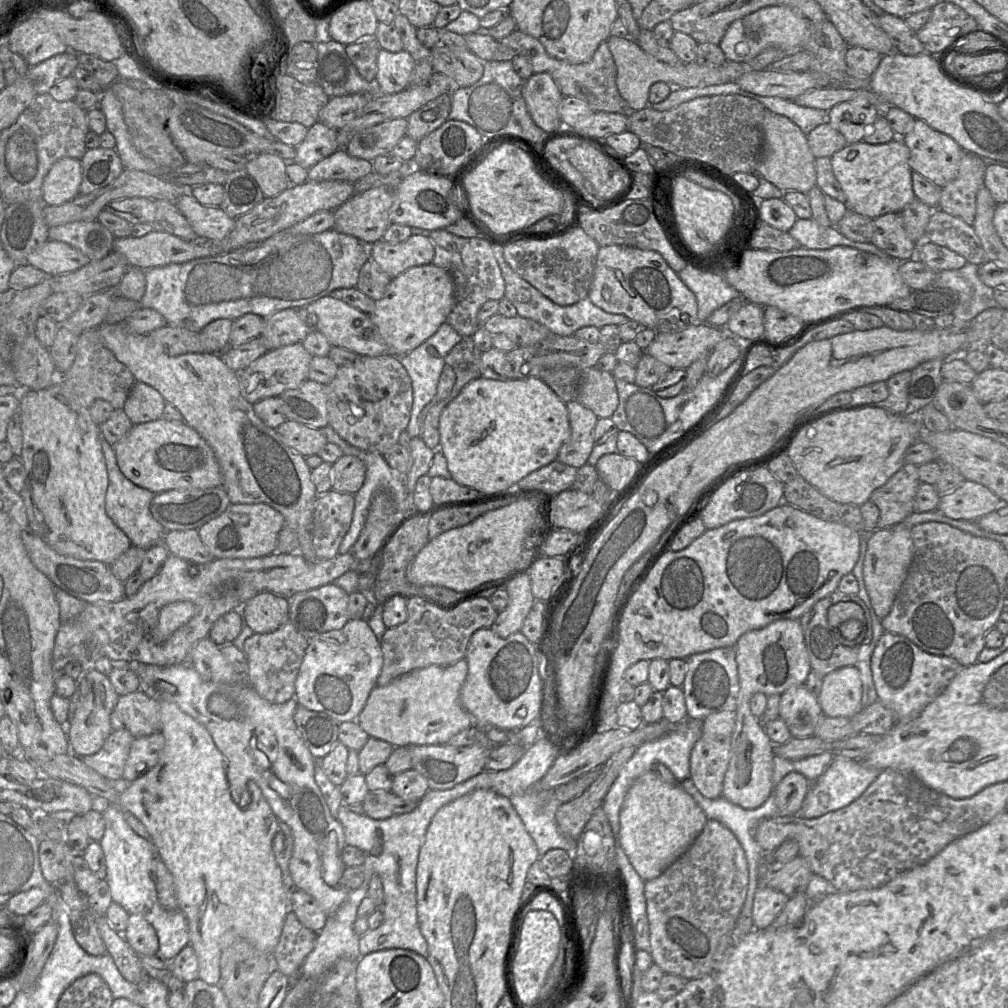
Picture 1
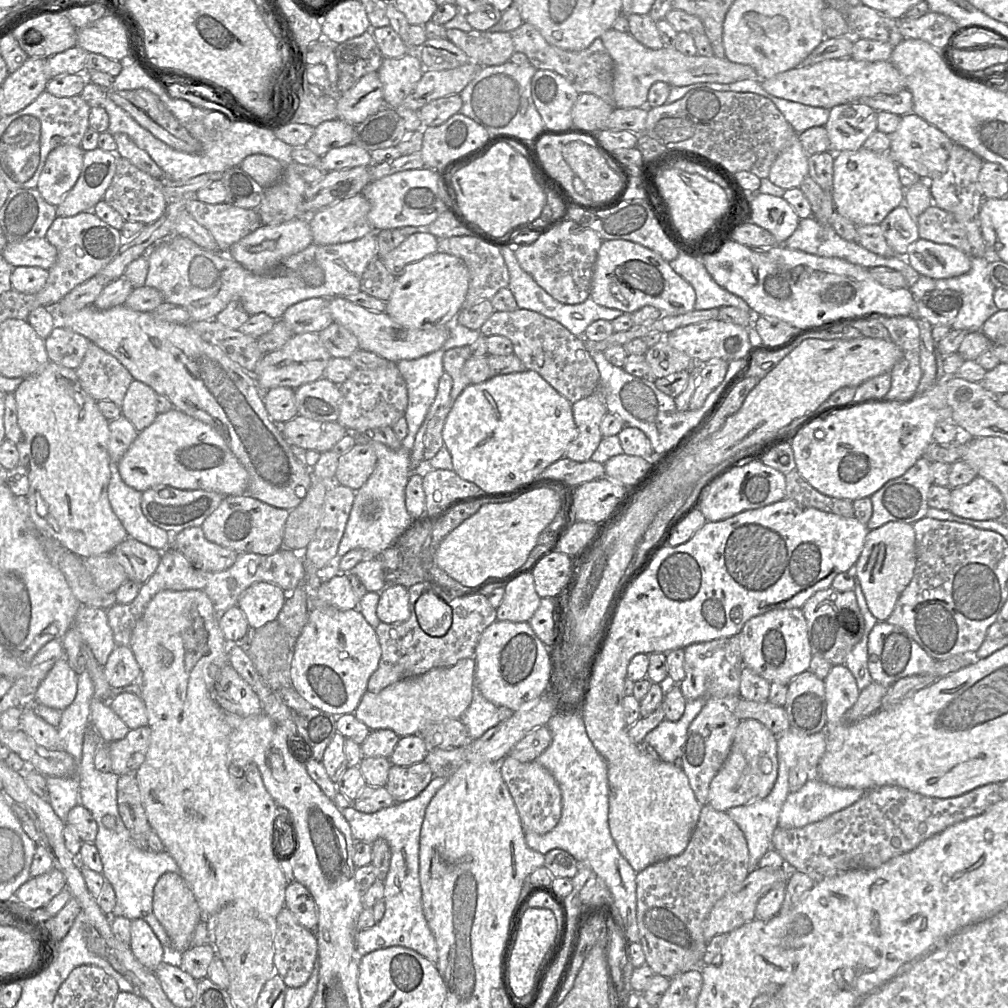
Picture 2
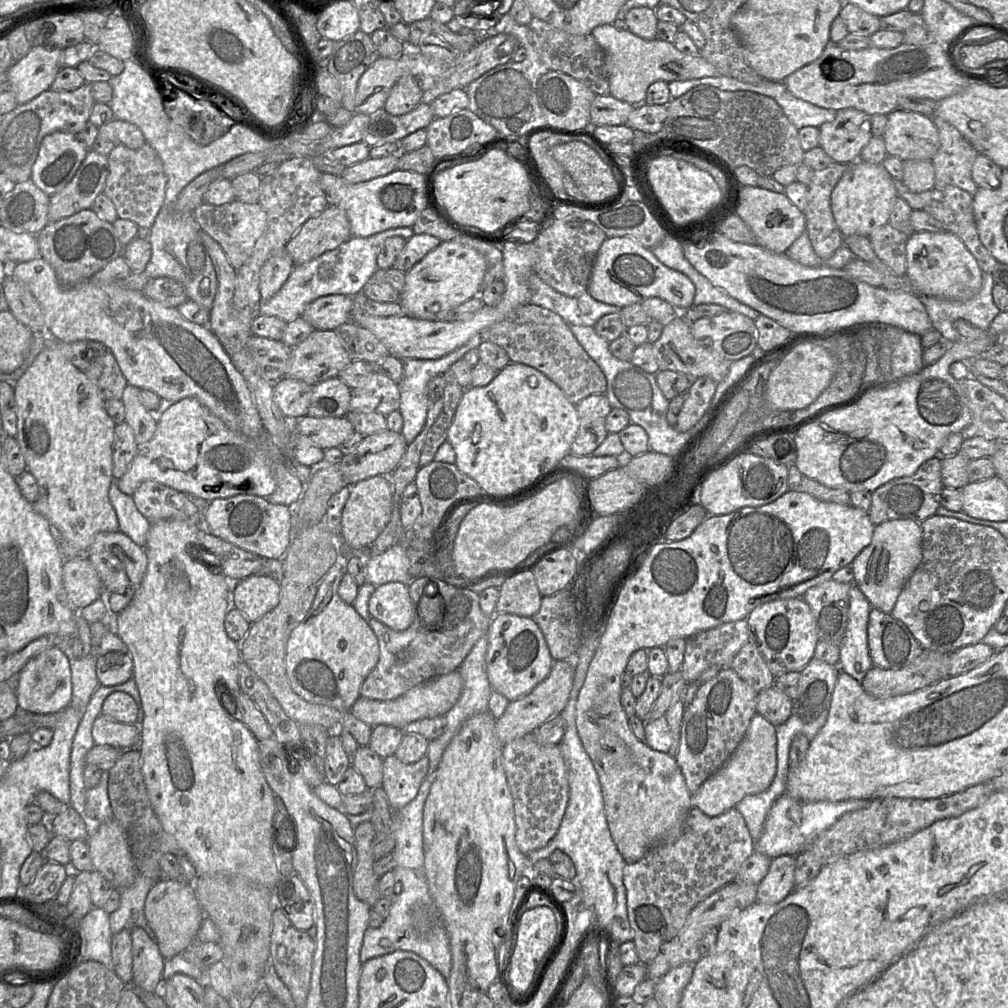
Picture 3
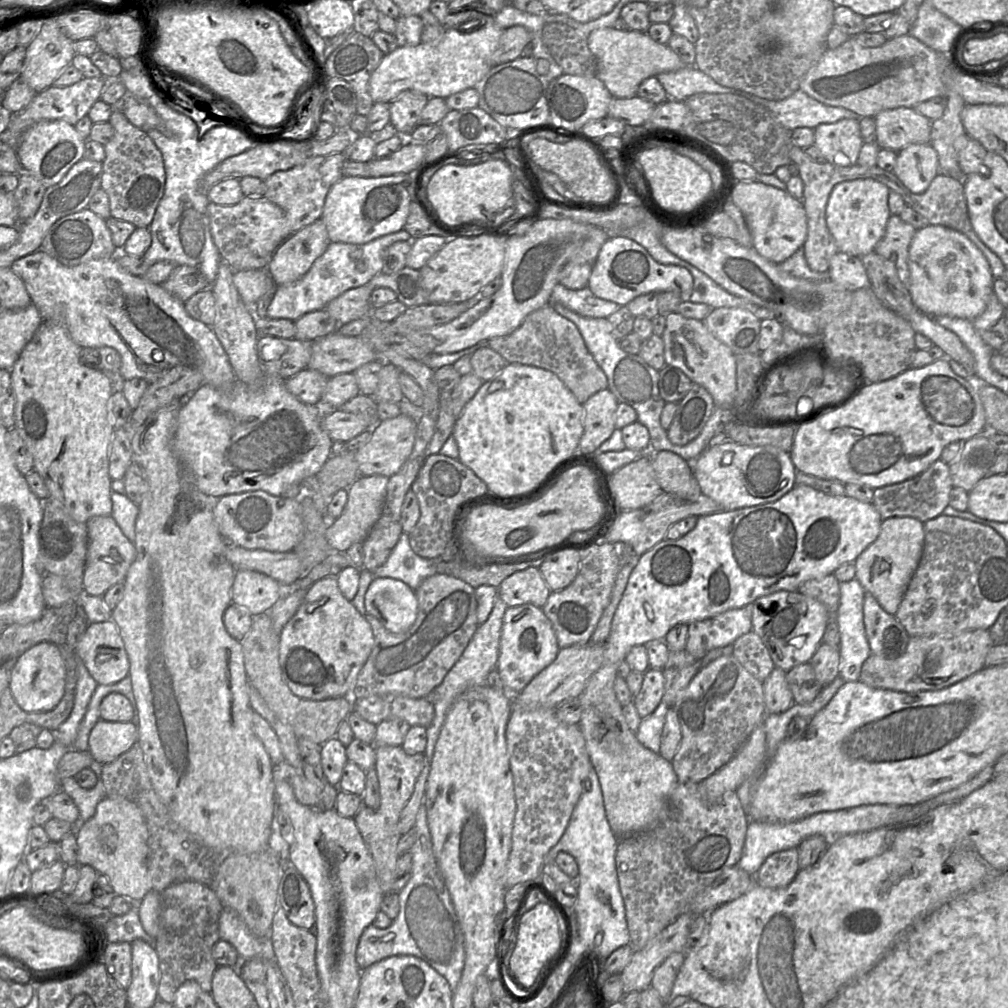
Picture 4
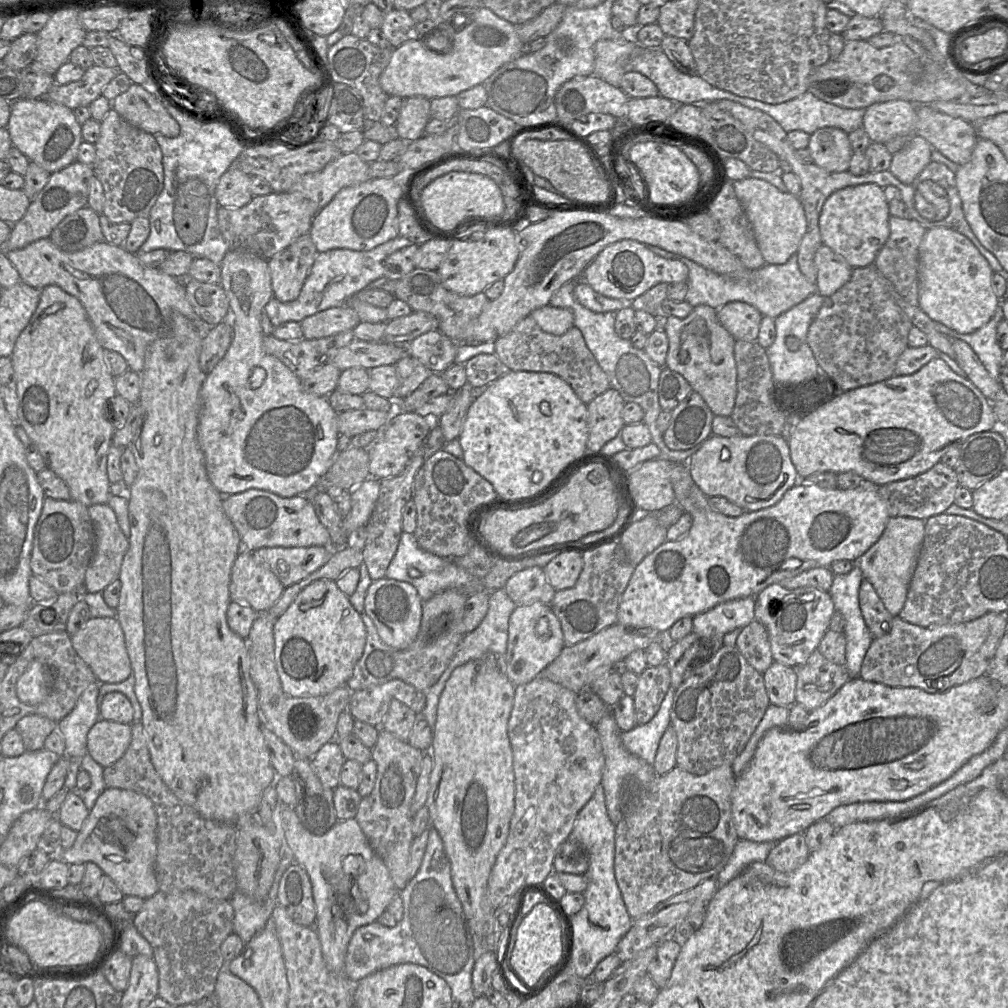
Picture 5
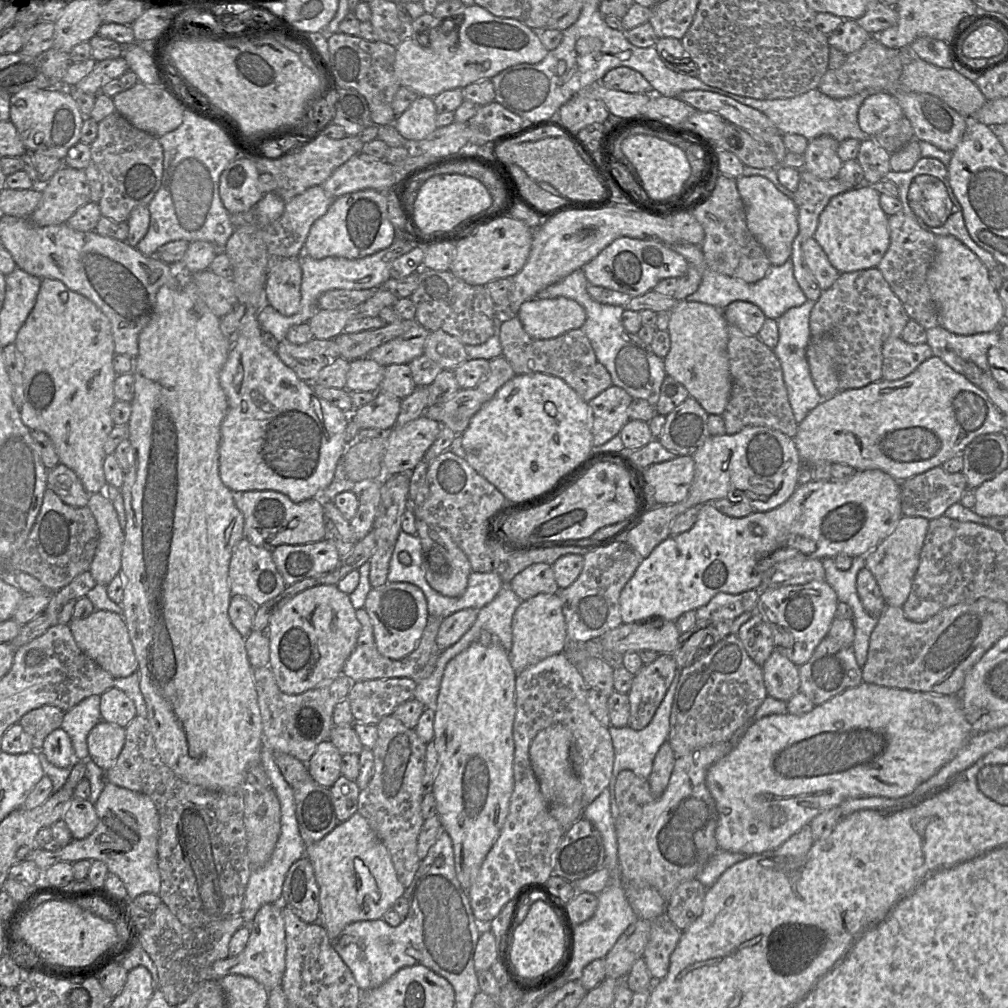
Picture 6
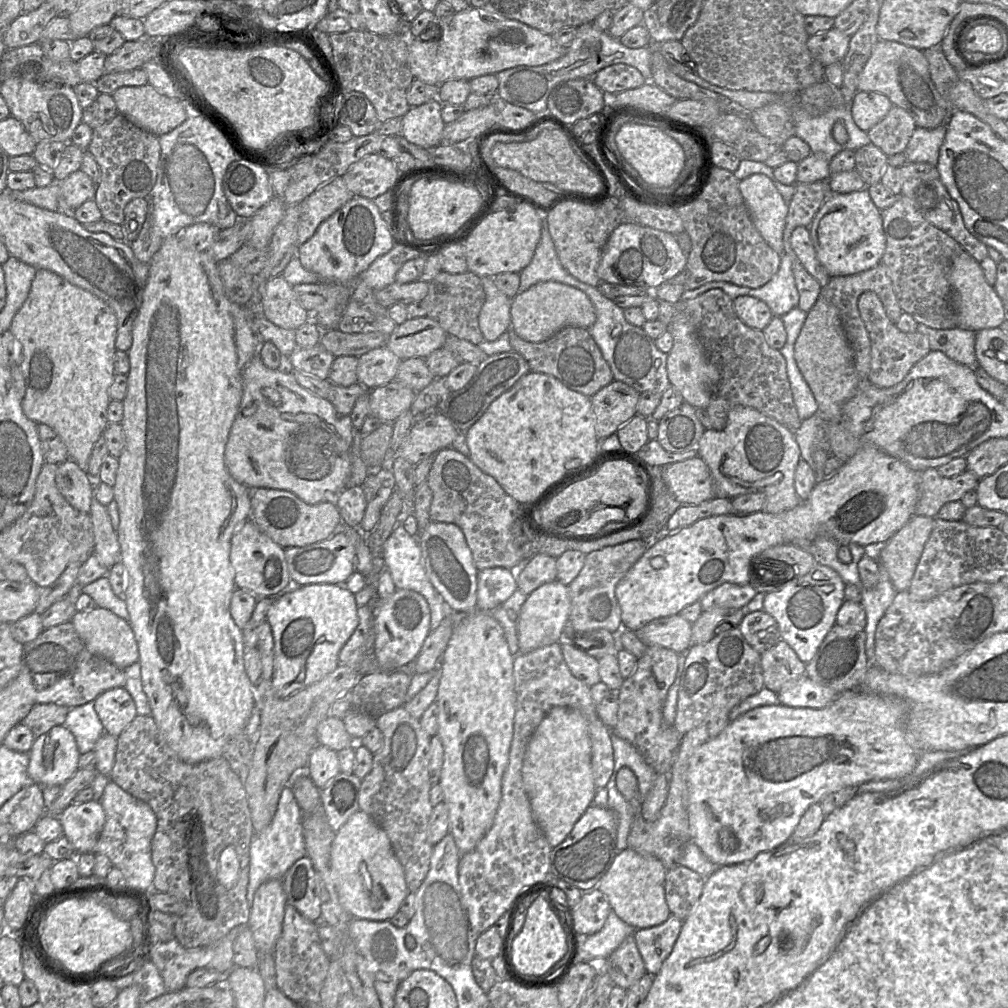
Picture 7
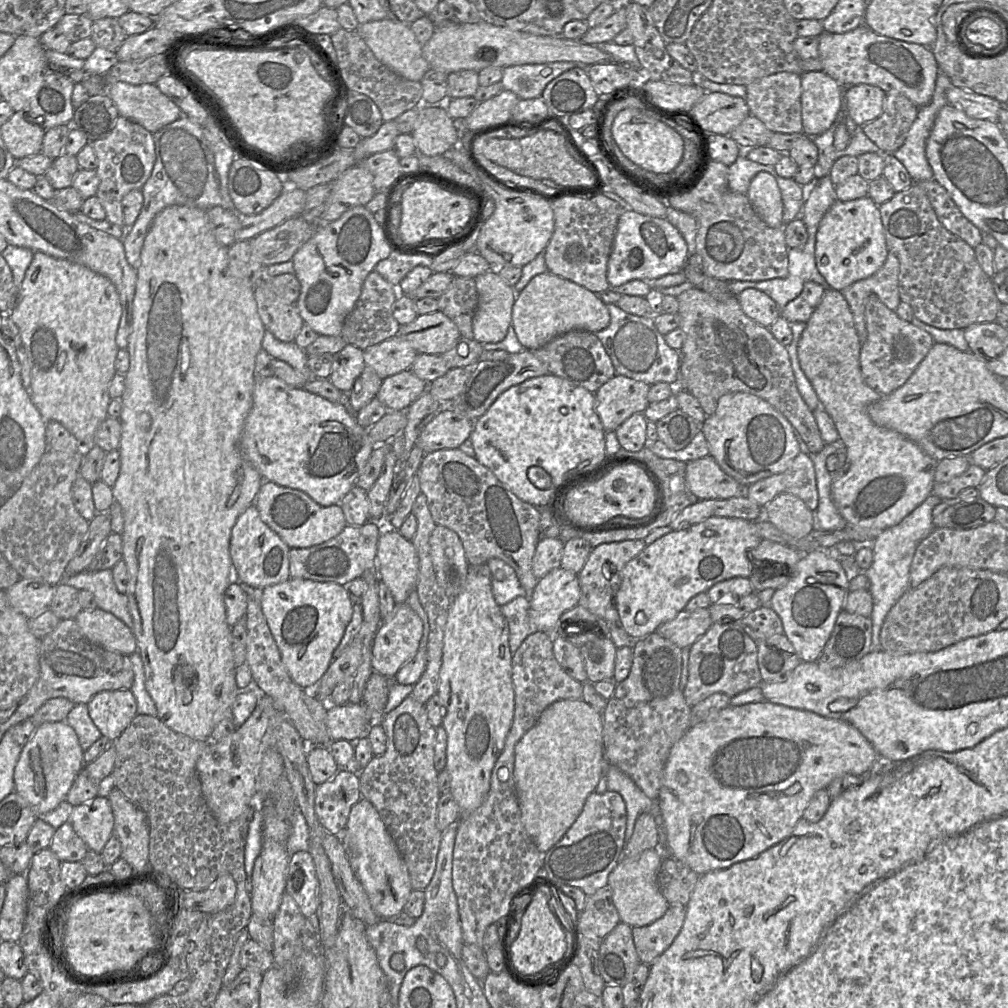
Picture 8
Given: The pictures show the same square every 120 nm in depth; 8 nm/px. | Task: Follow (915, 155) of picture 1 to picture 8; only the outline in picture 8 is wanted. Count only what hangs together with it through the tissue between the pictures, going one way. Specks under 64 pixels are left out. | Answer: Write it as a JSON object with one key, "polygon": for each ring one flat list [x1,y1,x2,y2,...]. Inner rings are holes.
{"polygon":[[869,84,845,87,844,100,849,117,859,127,875,120,883,112,885,95,879,87]]}

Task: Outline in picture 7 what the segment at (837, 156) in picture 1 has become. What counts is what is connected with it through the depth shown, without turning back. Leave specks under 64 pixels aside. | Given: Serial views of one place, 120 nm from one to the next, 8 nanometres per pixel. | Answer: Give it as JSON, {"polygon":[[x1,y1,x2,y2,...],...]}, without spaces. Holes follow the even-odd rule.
{"polygon":[[867,187,845,194,831,194,817,211,809,232,819,262,830,277,848,276,869,270,881,262,886,248,881,211,874,205]]}

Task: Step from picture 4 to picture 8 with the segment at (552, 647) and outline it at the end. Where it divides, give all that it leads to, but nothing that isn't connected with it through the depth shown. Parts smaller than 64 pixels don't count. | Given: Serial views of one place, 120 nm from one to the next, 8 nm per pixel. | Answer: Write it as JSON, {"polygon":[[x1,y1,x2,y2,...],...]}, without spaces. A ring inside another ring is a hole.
{"polygon":[[562,567,555,568,538,579,537,585,529,596,528,617,530,633,542,631,553,634,560,616,570,608,578,605,580,585,578,573]]}

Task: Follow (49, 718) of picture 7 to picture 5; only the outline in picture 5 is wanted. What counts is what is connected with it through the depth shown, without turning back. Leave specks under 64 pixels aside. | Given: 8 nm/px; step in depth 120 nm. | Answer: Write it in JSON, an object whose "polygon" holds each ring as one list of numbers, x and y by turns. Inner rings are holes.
{"polygon":[[31,714,19,720,15,726,23,739,27,751,44,749,44,743,48,735,57,730,58,723,46,717]]}

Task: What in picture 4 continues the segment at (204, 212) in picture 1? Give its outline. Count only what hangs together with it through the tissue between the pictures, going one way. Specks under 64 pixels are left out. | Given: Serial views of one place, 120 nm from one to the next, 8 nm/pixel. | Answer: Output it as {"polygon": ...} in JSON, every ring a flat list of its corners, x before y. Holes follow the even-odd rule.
{"polygon":[[244,196,239,203,229,206,210,202,207,212,221,259,234,271,266,269,276,249,290,236,284,211,264,196]]}

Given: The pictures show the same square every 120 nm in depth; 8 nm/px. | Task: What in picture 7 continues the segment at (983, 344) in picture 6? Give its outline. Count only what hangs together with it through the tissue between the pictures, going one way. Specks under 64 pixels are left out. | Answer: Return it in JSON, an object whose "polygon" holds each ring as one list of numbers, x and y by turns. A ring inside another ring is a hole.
{"polygon":[[922,323,917,324,917,331,928,337,931,350,942,351,962,365,971,368,979,367,975,355,975,331,957,327,934,329]]}

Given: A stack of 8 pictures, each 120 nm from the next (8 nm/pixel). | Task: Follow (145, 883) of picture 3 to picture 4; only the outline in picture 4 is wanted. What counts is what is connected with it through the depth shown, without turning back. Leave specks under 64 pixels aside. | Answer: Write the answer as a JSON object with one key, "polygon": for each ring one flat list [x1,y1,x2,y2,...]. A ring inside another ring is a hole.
{"polygon":[[138,903,128,913,120,916,112,916,104,925,104,933,107,942,128,942,142,939,152,947,155,947,155,938,150,936,143,928,140,921]]}

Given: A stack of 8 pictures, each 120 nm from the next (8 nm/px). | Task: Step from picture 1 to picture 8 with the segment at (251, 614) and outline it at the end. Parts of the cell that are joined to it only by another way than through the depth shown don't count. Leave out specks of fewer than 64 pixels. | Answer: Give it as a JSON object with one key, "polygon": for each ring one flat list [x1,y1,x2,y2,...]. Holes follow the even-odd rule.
{"polygon":[[255,504,249,506,237,519,232,528,230,539,230,555,233,564,233,578,243,585,261,591,267,586,284,582,290,578,289,573,289,550,290,548,267,524,259,514]]}

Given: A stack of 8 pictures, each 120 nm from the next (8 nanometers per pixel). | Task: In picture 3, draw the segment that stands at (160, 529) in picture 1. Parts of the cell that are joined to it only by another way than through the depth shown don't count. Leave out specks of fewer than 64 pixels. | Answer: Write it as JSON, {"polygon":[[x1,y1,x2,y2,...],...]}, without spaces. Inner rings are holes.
{"polygon":[[113,478,108,497,116,512,119,530,135,544,144,548,152,523,137,509,133,497,118,488,116,481]]}

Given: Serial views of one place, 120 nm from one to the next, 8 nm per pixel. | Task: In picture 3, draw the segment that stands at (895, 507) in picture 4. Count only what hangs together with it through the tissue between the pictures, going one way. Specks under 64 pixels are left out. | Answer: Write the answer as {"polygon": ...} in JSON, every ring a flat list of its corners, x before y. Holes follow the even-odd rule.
{"polygon":[[935,456,924,462,911,476,894,479,872,492,872,503,868,511,874,525,894,519,912,519,919,523,936,514,941,506,944,488,941,479,942,457]]}

